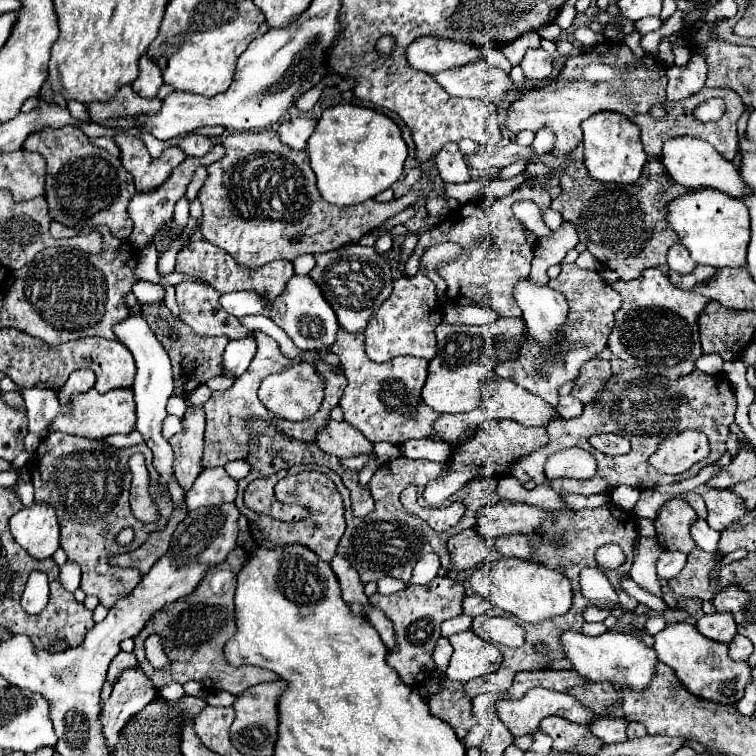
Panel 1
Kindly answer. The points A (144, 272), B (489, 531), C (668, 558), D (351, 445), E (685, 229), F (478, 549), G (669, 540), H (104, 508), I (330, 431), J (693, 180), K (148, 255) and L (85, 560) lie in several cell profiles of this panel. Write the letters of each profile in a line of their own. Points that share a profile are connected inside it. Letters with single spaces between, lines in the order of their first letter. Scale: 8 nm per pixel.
A K
B
C
D I
E
F
G
H L
J

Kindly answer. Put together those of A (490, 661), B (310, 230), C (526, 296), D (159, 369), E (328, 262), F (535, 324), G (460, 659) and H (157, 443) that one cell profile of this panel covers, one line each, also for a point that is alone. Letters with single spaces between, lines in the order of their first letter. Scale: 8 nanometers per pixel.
A G
B
C F
D H
E

